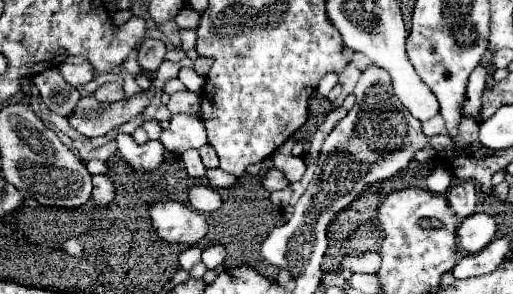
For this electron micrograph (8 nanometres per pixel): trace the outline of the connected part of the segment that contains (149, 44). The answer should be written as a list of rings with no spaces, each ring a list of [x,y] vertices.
[[[146,38],[138,50],[138,64],[144,70],[158,70],[158,66],[164,62],[164,54],[166,54],[164,42]]]

